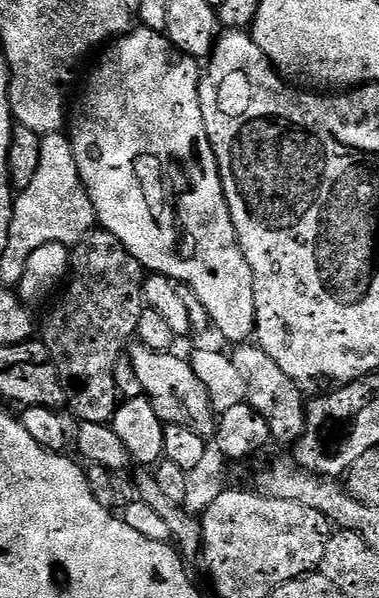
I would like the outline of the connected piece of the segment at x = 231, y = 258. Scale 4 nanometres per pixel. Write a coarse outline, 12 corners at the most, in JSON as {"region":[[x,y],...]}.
{"region":[[141,26],[68,120],[97,223],[255,335],[200,72]]}

